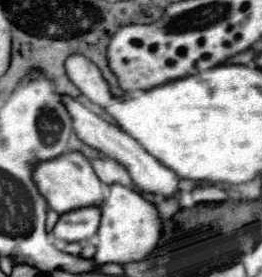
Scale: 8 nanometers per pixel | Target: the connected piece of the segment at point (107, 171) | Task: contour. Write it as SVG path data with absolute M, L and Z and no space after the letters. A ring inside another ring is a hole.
M97 157L97 159L91 159L91 165L95 165L95 173L103 183L107 183L107 185L121 183L125 187L133 187L133 181L127 175L125 167L121 167L117 161L113 161L109 157Z

